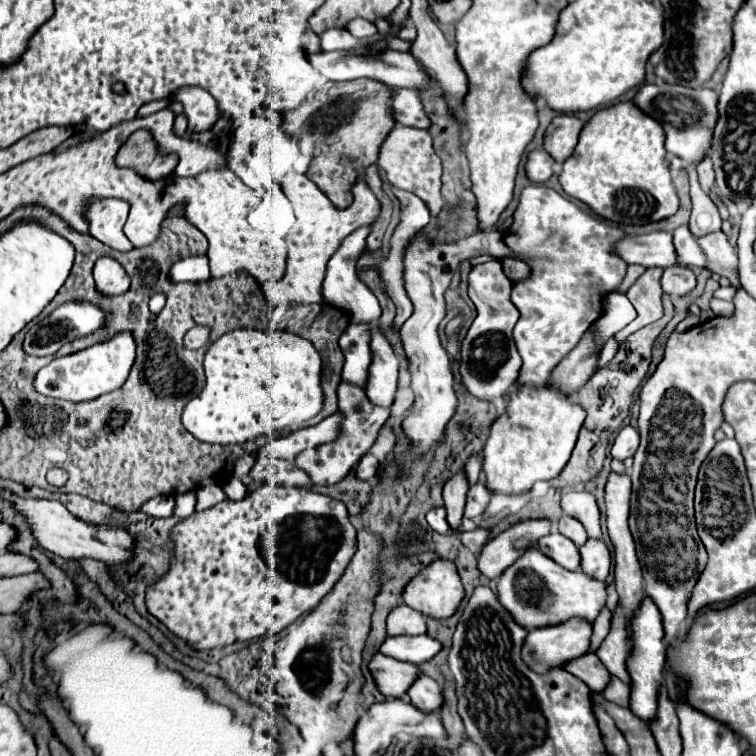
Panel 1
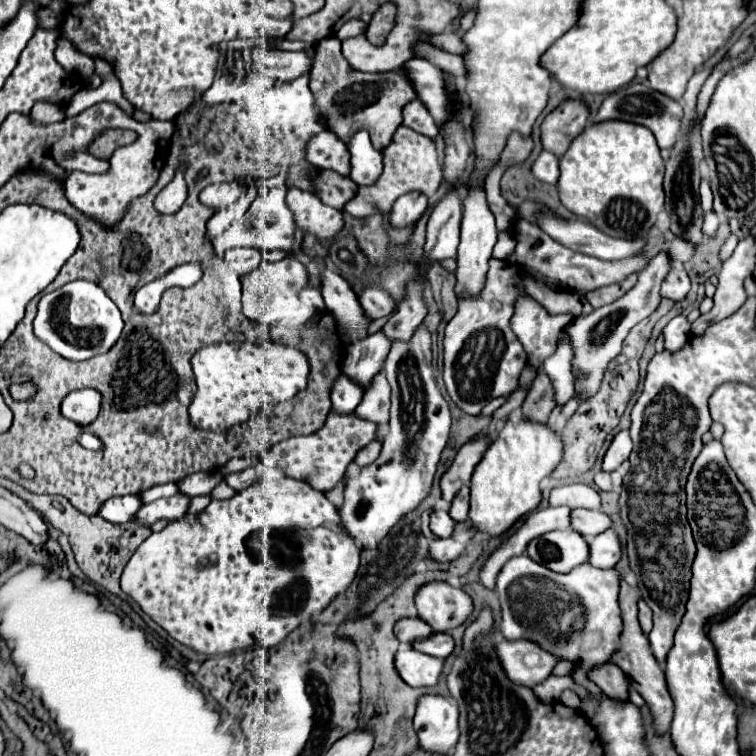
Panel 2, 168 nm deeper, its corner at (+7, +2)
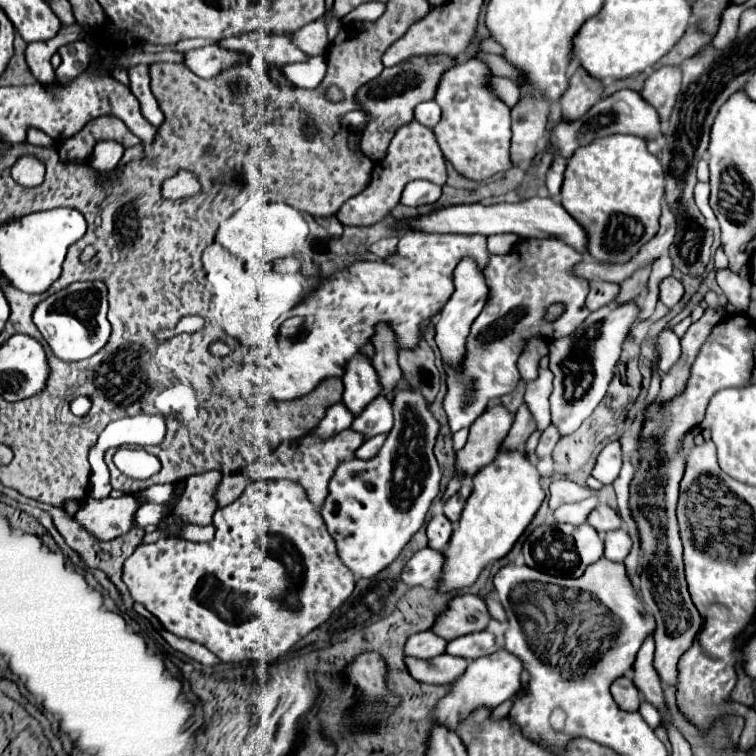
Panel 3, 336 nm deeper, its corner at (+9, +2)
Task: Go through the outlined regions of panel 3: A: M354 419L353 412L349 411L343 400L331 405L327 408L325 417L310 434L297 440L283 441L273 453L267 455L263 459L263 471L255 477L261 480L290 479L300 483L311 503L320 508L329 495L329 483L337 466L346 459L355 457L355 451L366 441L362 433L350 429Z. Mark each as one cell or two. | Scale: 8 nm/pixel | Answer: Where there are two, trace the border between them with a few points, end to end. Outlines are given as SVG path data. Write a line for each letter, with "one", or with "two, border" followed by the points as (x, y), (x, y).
A: two, border (349, 428), (344, 428), (327, 437), (317, 437), (311, 433)

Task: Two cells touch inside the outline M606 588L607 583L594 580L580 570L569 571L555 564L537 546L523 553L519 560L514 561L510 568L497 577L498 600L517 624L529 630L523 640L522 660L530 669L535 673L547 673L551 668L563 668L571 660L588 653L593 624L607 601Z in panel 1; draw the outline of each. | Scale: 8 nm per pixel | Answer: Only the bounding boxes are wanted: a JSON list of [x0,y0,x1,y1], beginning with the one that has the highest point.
[[496,546,607,630],[522,619,593,673]]

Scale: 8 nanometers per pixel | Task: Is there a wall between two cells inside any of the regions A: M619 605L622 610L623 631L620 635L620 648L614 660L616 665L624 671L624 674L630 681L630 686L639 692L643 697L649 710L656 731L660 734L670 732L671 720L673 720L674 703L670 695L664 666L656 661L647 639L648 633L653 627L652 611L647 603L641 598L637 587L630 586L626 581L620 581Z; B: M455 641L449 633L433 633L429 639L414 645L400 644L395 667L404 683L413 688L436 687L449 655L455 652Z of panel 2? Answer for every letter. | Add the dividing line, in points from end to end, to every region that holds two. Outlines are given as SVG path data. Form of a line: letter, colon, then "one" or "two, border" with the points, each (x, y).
A: two, border (640, 598), (636, 602), (637, 619), (645, 636)
B: two, border (411, 646), (427, 654), (443, 660)

